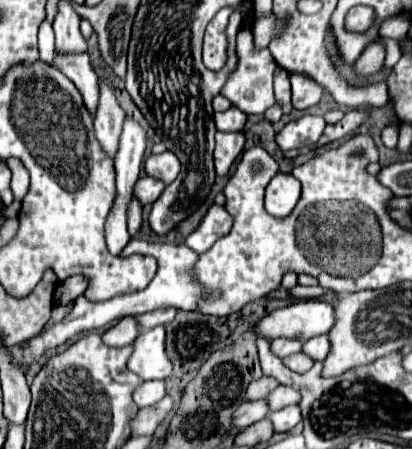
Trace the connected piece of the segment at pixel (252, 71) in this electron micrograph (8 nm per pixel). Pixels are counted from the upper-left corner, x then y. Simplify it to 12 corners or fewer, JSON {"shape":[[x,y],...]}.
{"shape":[[253,34],[236,38],[237,67],[221,95],[243,113],[273,107],[269,51],[253,51]]}

